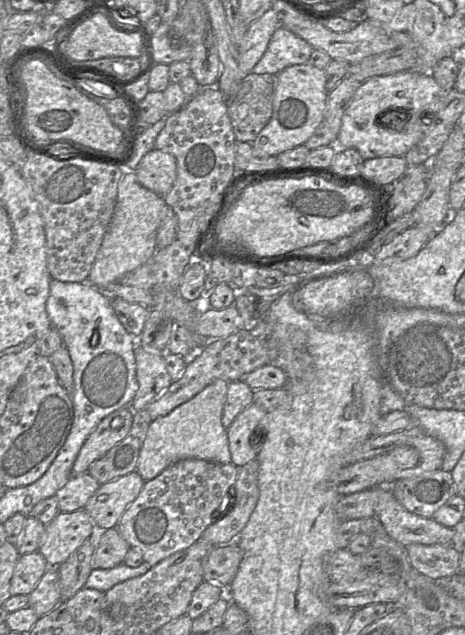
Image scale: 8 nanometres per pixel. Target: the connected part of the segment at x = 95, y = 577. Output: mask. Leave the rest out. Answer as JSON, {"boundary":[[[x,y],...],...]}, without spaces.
{"boundary":[[[143,562],[137,567],[122,563],[109,569],[92,569],[84,588],[106,592],[118,583],[145,574],[150,567]]]}

